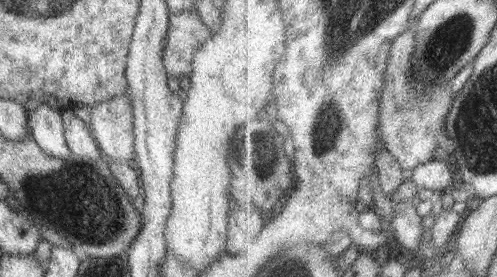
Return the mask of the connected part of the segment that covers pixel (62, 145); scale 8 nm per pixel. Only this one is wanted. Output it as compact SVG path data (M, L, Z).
M42 103L28 110L27 114L32 138L46 154L59 159L67 159L72 155L65 140L64 124L58 109Z

